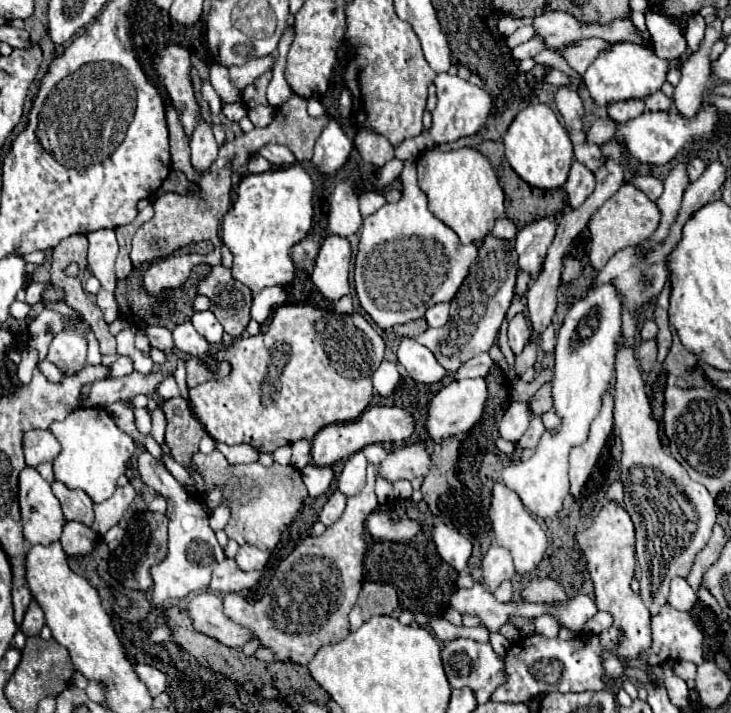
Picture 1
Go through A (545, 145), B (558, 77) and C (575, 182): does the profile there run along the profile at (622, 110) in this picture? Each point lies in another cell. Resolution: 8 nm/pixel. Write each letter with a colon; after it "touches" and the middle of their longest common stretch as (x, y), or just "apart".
A: apart
B: apart
C: apart

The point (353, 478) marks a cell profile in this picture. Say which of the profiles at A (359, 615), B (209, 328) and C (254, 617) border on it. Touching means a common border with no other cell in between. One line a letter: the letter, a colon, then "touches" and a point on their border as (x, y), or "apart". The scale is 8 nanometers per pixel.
A: apart
B: apart
C: touches (364, 483)

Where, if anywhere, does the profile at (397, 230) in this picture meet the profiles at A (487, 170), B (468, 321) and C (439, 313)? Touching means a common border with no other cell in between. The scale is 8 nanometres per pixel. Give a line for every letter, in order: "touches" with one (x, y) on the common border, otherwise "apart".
A: touches (434, 214)
B: touches (467, 273)
C: touches (434, 305)

